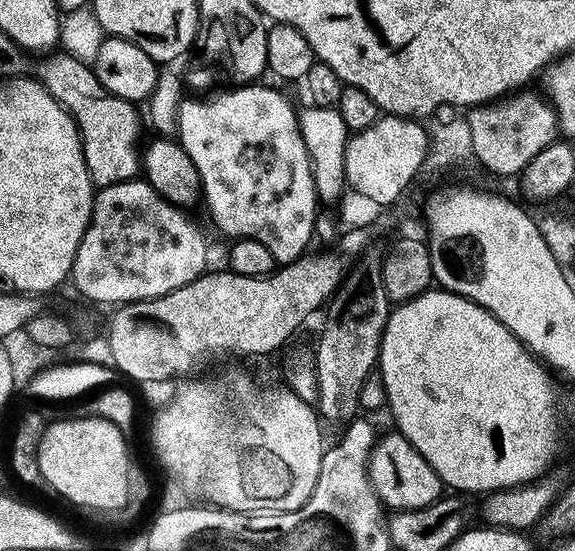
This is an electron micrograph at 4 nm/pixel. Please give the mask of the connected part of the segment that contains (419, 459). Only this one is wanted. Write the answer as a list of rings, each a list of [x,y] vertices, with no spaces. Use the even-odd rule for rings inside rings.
[[[390,431],[376,440],[367,458],[367,477],[371,481],[373,491],[379,497],[388,510],[398,511],[401,509],[420,509],[429,507],[433,502],[438,501],[444,492],[443,481],[429,467],[429,463],[405,439],[402,433]]]

